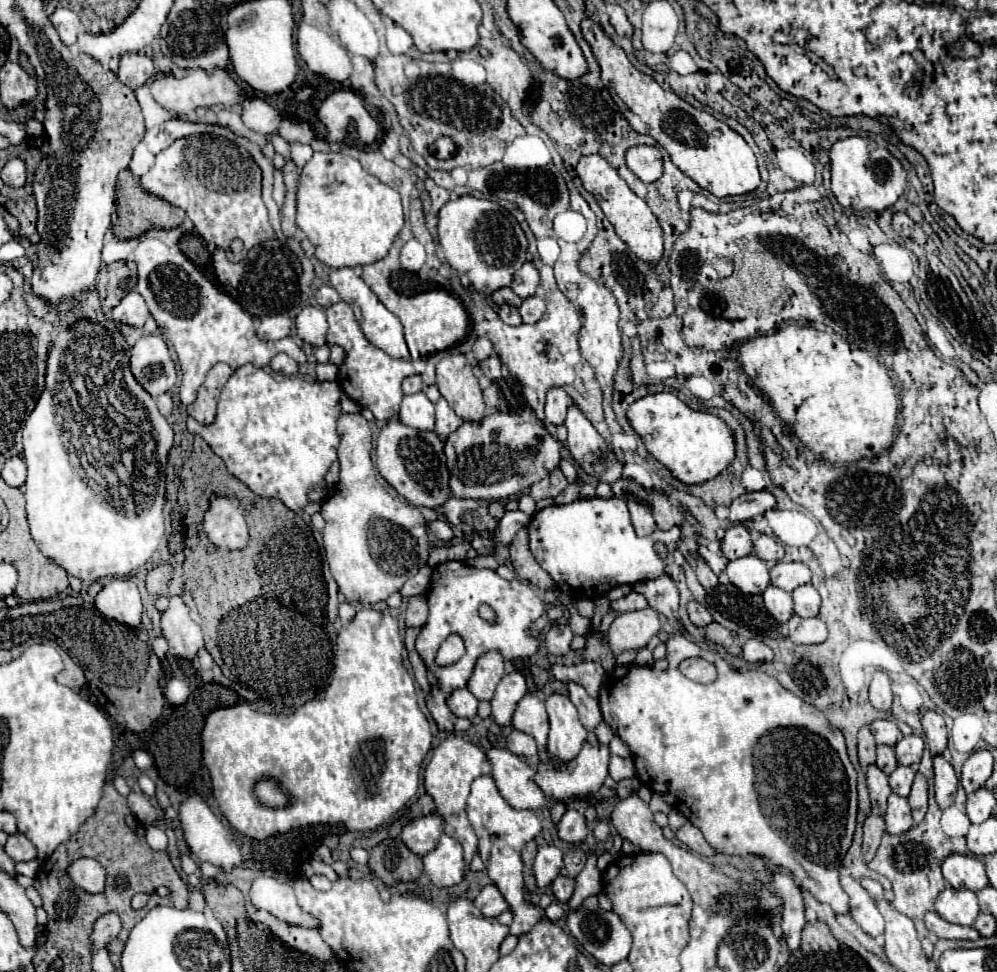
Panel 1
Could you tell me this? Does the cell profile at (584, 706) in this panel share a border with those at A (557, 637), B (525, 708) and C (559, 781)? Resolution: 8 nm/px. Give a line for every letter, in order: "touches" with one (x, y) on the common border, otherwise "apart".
A: apart
B: apart
C: touches (591, 744)

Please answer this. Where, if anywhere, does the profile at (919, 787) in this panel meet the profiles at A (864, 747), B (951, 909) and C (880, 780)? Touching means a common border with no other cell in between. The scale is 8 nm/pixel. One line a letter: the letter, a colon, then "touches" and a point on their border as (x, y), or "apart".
A: apart
B: apart
C: apart

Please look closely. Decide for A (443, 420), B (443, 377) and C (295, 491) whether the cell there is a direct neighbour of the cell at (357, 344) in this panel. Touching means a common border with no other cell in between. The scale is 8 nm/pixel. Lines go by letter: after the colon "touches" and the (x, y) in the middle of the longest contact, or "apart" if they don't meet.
A: apart
B: apart
C: touches (340, 387)

